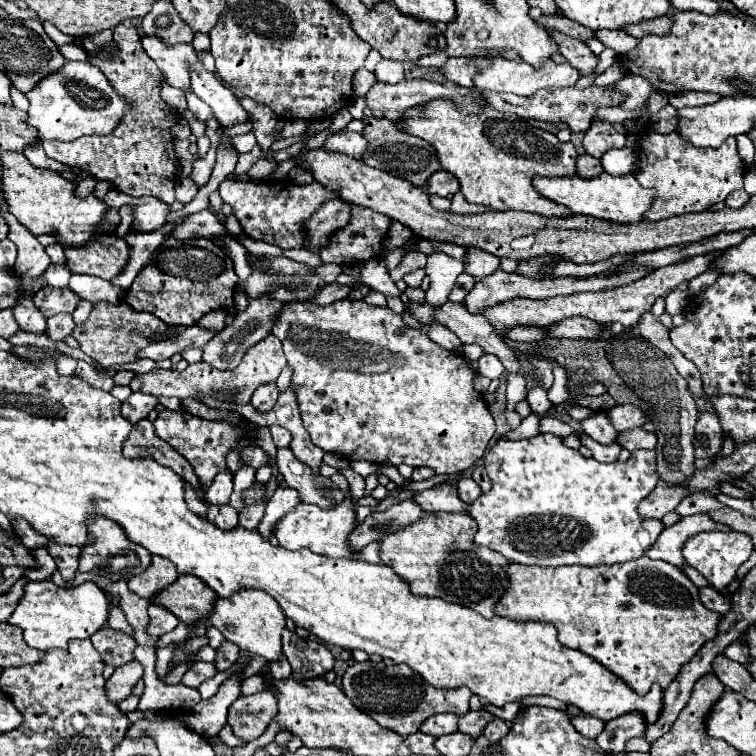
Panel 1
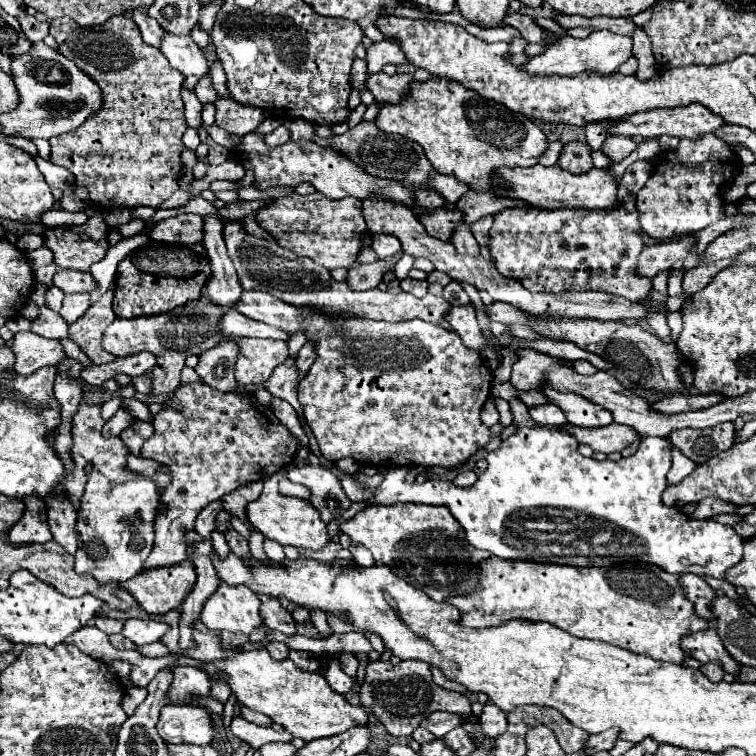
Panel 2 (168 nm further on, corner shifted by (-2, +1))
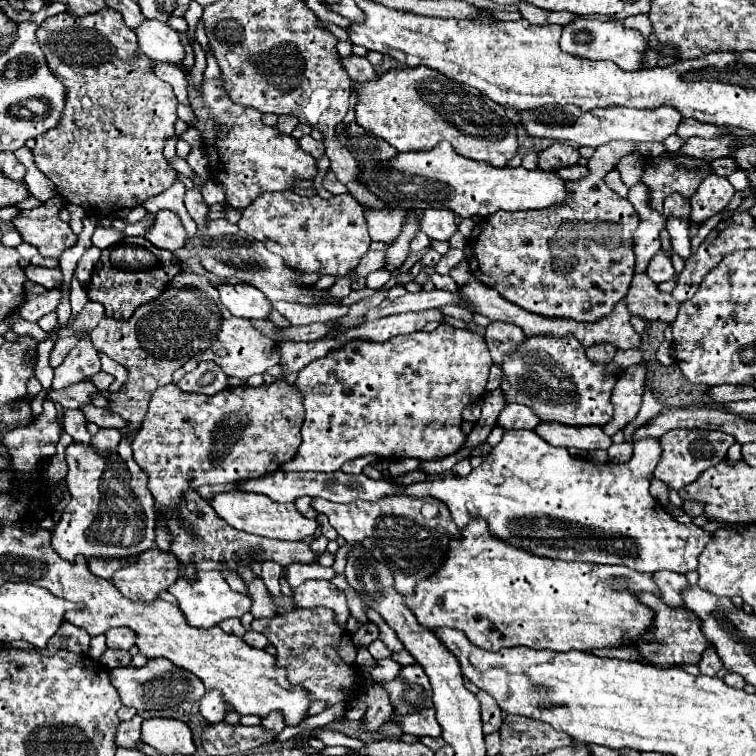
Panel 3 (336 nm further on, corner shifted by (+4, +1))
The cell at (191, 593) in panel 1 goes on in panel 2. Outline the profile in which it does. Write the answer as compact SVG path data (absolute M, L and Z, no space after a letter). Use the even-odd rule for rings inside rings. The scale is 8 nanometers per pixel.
M191 562L179 566L159 566L155 570L143 570L119 586L139 602L149 614L167 614L173 608L181 608L183 598L195 586L195 568Z

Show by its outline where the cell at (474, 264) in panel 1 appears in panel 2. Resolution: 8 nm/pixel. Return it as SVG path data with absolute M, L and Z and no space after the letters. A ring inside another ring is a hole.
M459 222L459 226L455 226L455 234L451 234L451 244L455 246L455 250L459 250L459 254L479 256L479 244L465 222Z

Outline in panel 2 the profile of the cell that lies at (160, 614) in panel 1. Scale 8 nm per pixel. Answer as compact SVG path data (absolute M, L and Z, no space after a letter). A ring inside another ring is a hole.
M125 620L125 626L121 630L121 634L131 640L133 644L151 644L157 642L165 632L167 632L167 624L163 622L155 622L155 620Z

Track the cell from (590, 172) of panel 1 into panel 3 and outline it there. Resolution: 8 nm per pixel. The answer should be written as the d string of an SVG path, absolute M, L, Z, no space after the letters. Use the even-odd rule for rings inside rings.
M555 142L543 152L539 152L539 168L543 170L559 170L565 166L573 166L579 162L579 150L565 142Z

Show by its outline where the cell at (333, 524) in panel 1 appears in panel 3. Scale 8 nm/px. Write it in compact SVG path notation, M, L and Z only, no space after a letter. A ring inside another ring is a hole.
M241 490L219 492L213 498L213 508L233 528L243 530L243 532L251 532L251 534L259 534L259 536L267 536L267 538L275 538L275 540L299 542L299 540L305 540L305 538L313 536L315 530L317 530L317 522L311 520L311 518L305 518L303 514L299 514L293 502L277 504L265 494L241 492Z

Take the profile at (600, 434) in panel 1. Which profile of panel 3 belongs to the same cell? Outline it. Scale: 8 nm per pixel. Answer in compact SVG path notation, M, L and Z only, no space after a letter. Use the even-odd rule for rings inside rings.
M525 338L517 352L501 364L505 376L501 390L509 402L529 406L541 420L555 420L569 426L605 426L613 416L611 390L617 376L605 376L605 366L595 366L587 360L585 348L573 338Z

